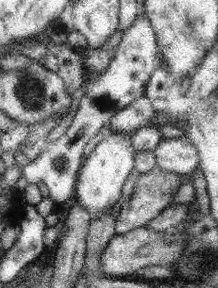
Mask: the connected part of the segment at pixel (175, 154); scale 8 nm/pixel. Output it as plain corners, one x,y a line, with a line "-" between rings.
185,136
163,139
153,152
160,171
187,176
199,167
200,159
196,147

